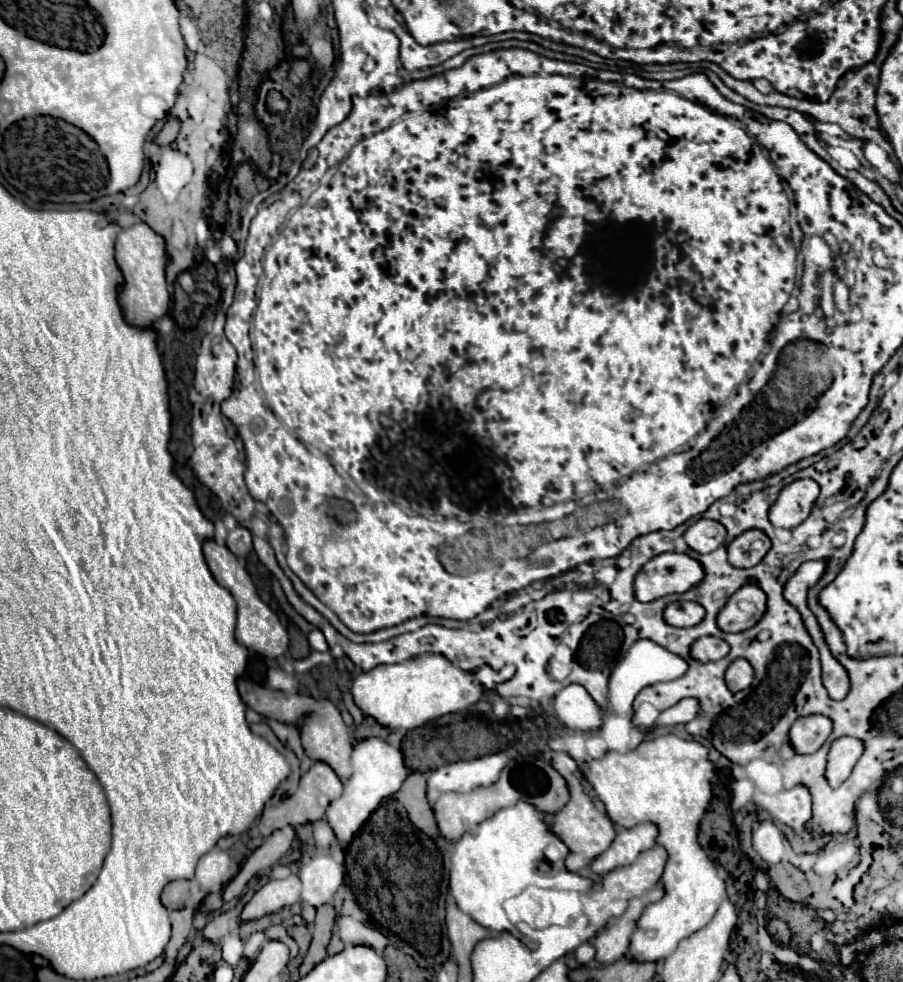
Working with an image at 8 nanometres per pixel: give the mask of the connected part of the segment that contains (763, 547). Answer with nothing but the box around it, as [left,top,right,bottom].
[727,529,771,567]

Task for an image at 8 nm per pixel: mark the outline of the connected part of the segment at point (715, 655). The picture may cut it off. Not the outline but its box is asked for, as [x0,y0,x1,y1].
[691,637,729,661]

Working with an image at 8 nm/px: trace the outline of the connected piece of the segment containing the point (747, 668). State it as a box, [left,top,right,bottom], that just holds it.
[725,659,753,691]

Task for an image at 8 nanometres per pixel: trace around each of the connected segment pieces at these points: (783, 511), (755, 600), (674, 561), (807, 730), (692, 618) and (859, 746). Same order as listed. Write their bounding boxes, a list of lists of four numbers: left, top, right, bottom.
[[769,479,821,529],[717,585,767,633],[635,553,705,601],[789,715,833,753],[665,601,705,627],[827,737,865,787]]

